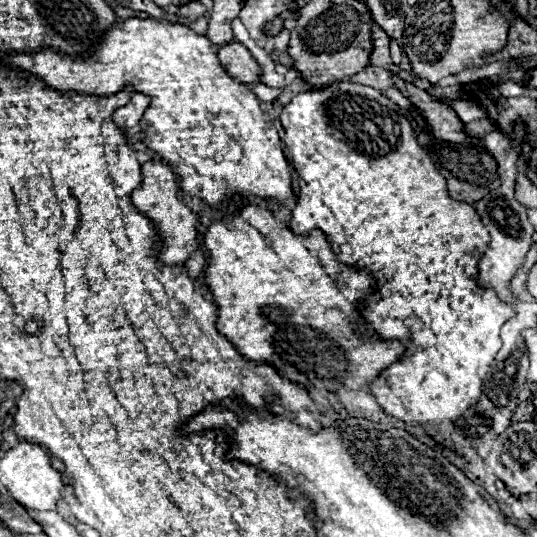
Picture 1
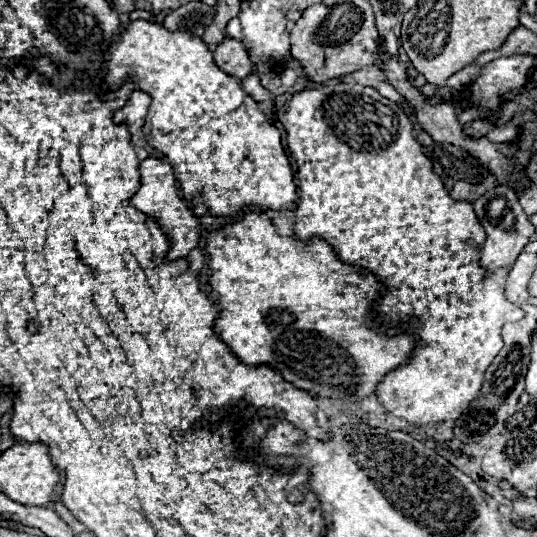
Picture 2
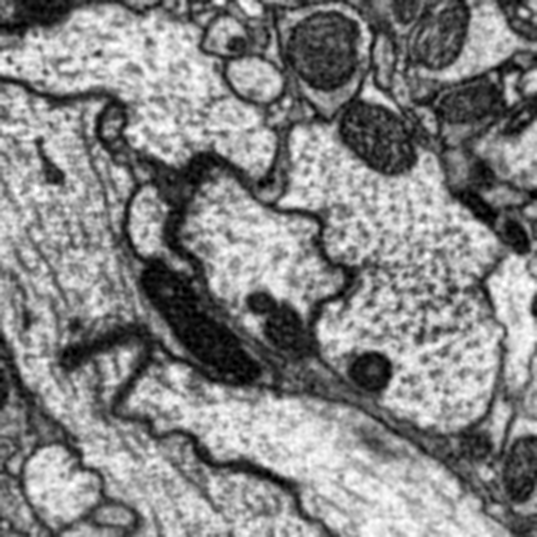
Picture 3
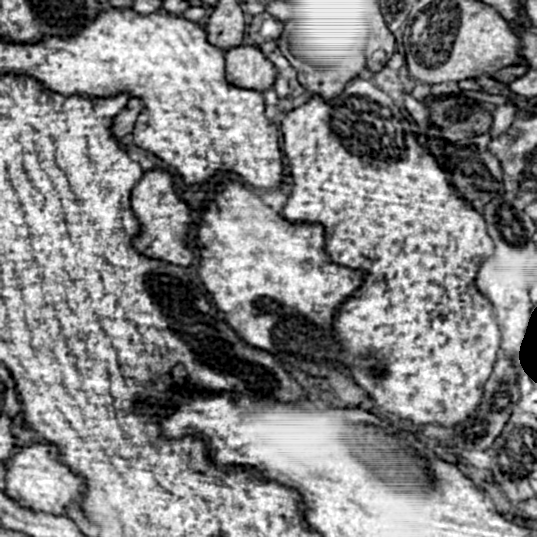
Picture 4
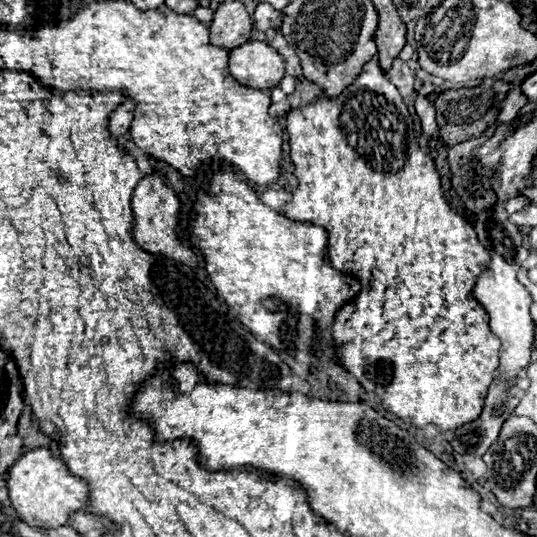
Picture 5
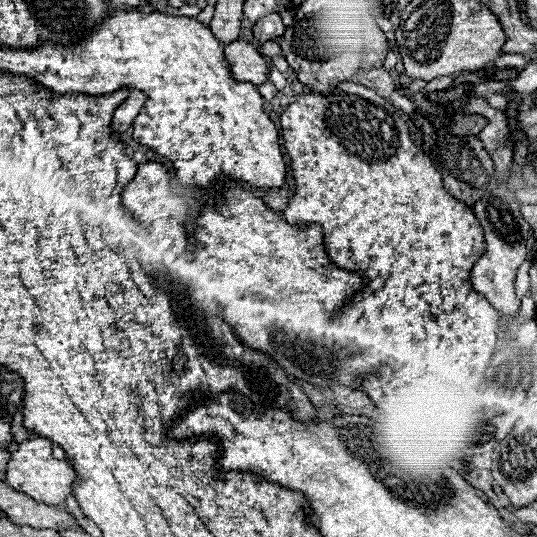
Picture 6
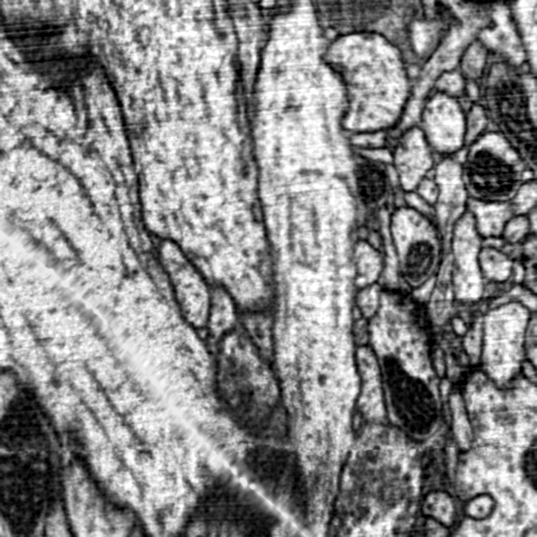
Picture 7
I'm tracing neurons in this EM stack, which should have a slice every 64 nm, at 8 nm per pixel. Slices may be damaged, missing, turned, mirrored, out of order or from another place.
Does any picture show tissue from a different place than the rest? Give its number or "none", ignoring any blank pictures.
7

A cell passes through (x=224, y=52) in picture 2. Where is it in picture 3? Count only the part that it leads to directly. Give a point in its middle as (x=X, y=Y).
(x=253, y=78)

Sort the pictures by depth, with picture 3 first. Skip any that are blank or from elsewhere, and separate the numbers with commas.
3, 5, 4, 6, 1, 2

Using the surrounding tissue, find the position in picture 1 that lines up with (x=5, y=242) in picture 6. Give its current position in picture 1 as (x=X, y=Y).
(x=5, y=237)

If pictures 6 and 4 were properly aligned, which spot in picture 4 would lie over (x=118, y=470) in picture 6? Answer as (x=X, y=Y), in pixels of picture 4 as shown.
(x=115, y=470)

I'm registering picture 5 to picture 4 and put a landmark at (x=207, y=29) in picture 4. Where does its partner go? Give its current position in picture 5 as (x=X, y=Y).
(x=208, y=28)

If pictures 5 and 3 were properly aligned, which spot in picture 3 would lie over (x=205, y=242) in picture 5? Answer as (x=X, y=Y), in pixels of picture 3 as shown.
(x=201, y=248)

